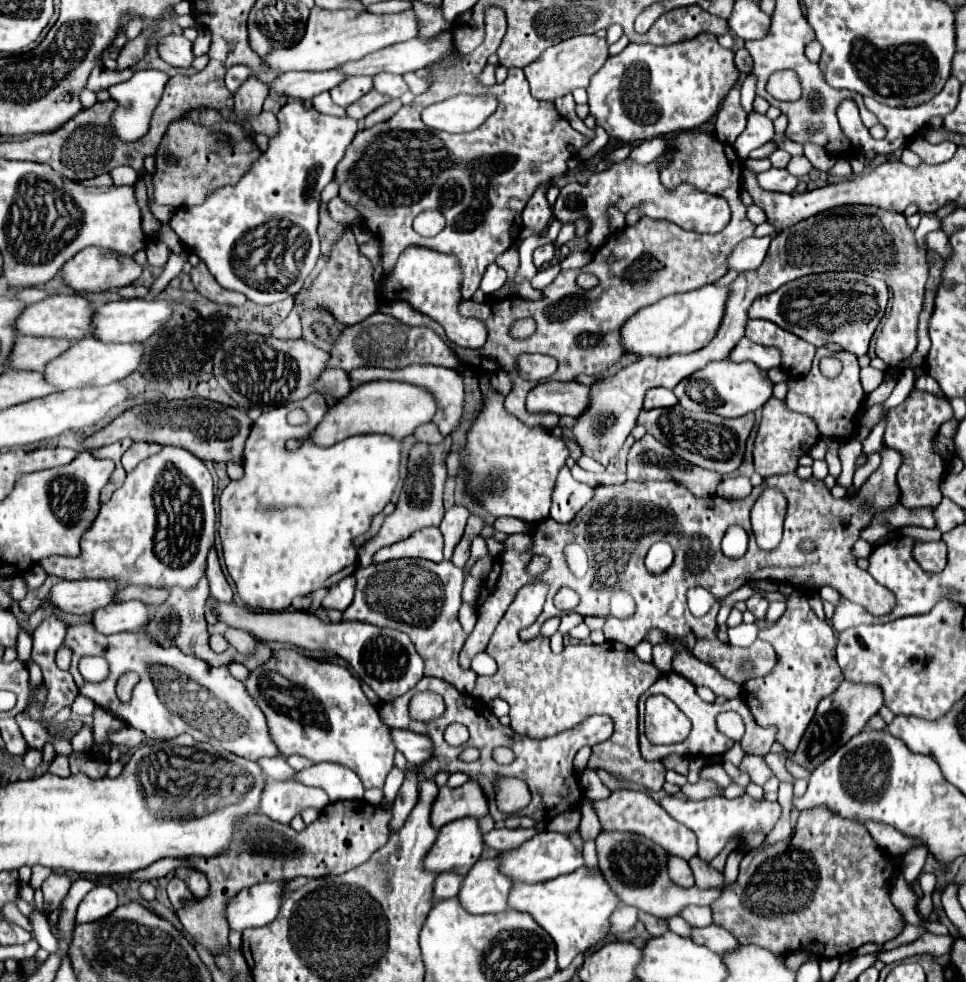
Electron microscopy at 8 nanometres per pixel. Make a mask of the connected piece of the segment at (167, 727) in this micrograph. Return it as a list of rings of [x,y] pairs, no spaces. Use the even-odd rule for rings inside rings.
[[[92,624],[70,626],[64,644],[68,648],[72,648],[72,652],[74,652],[70,672],[74,676],[78,692],[88,696],[90,700],[94,700],[100,708],[104,708],[104,710],[116,714],[118,718],[122,718],[128,726],[144,732],[146,738],[150,738],[150,740],[172,740],[172,738],[186,732],[196,742],[208,742],[208,744],[216,746],[218,750],[228,750],[228,752],[232,752],[236,756],[242,756],[242,758],[248,758],[248,760],[258,760],[258,758],[264,758],[264,756],[278,756],[280,754],[280,752],[276,752],[276,746],[272,746],[272,740],[268,738],[268,726],[266,726],[266,718],[264,718],[262,710],[256,706],[256,702],[252,702],[252,698],[244,690],[244,684],[240,680],[236,680],[234,676],[230,676],[226,666],[210,666],[208,662],[204,662],[196,656],[182,654],[176,648],[162,650],[162,646],[156,646],[156,642],[152,642],[152,638],[148,638],[146,634],[138,634],[138,632],[102,636],[102,634],[96,634],[92,630]],[[84,656],[102,656],[102,658],[108,660],[110,672],[108,672],[106,680],[102,680],[100,684],[88,684],[80,676],[78,662]],[[126,670],[138,672],[140,682],[134,686],[132,700],[130,702],[120,702],[114,688],[116,688],[118,676],[124,674]]]

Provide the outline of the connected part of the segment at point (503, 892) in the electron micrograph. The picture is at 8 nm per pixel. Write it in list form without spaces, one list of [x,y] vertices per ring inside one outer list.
[[[478,860],[468,876],[464,878],[458,900],[462,908],[470,914],[490,914],[506,910],[508,890],[512,888],[512,880],[498,872],[498,860]]]

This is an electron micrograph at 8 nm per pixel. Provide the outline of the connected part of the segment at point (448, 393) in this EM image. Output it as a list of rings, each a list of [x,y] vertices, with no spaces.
[[[406,366],[406,368],[400,368],[400,370],[388,370],[388,368],[356,368],[352,372],[348,372],[350,380],[354,382],[354,386],[358,384],[364,384],[364,382],[372,382],[372,380],[398,380],[398,382],[408,382],[408,384],[414,384],[414,386],[420,386],[420,388],[426,388],[434,400],[436,400],[436,414],[432,418],[432,424],[438,426],[440,434],[450,434],[462,420],[462,394],[464,394],[464,384],[462,384],[462,378],[456,370],[450,370],[450,368],[442,368],[442,366]]]

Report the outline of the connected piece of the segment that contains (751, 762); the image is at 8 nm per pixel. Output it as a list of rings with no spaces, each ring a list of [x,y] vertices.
[[[744,756],[738,768],[744,770],[744,772],[748,772],[750,778],[752,778],[752,782],[760,784],[760,786],[774,776],[772,770],[768,768],[768,764],[764,762],[764,756]]]

